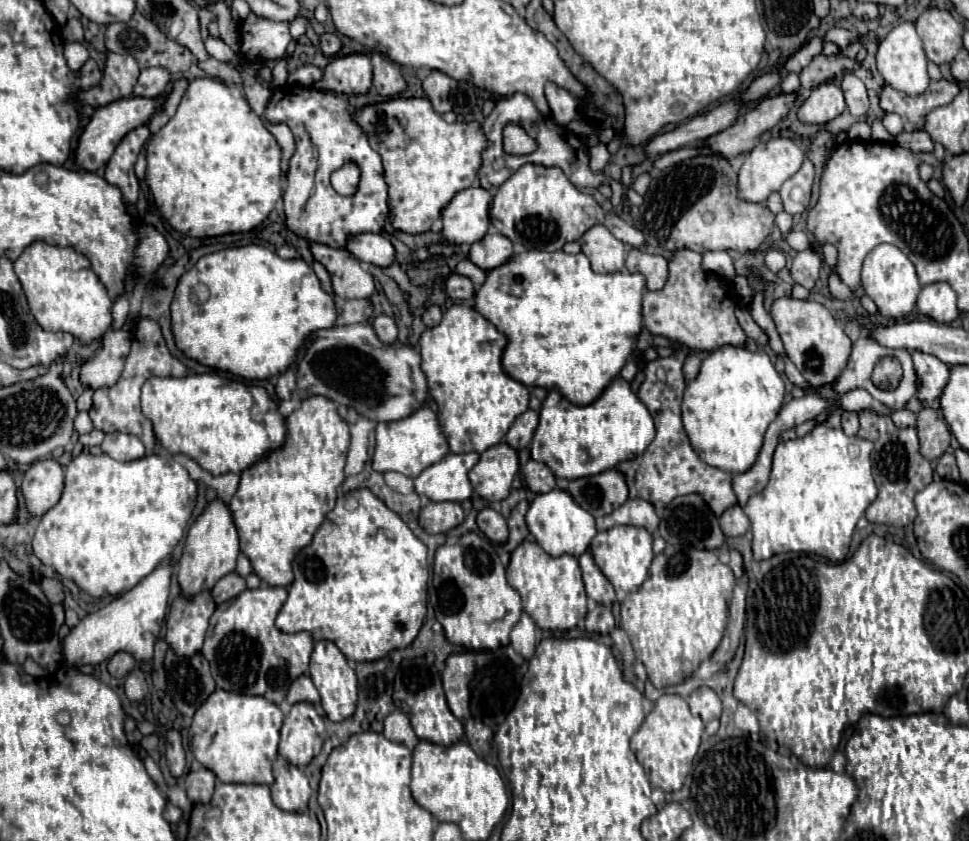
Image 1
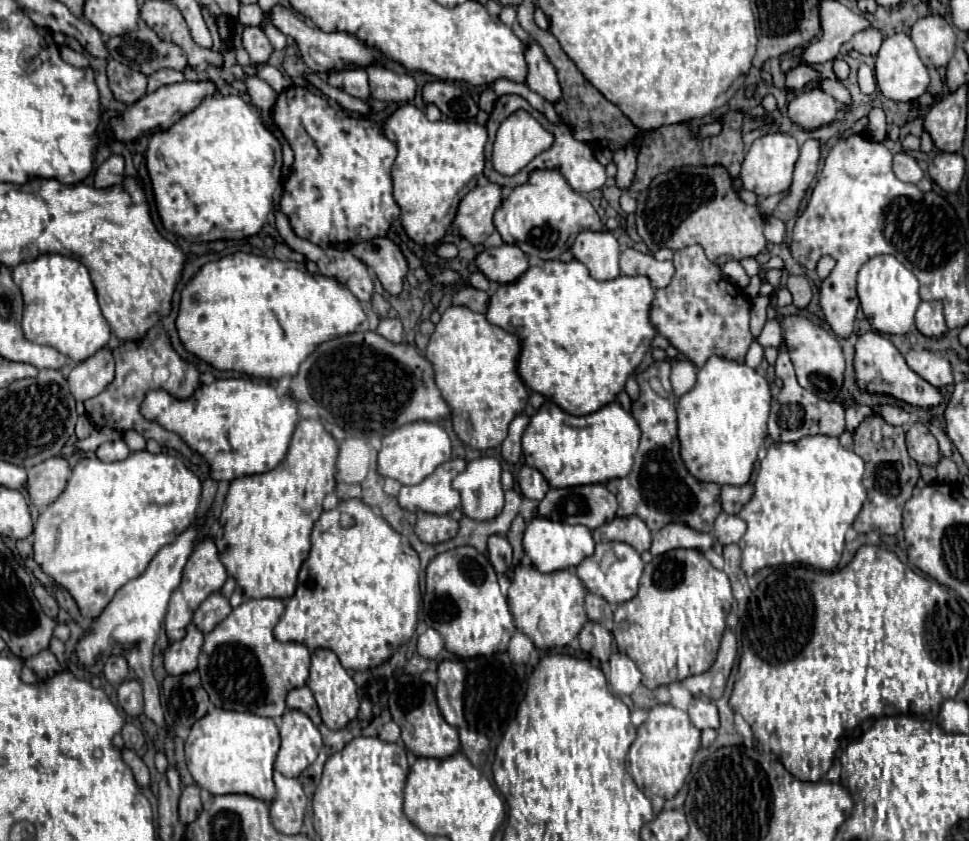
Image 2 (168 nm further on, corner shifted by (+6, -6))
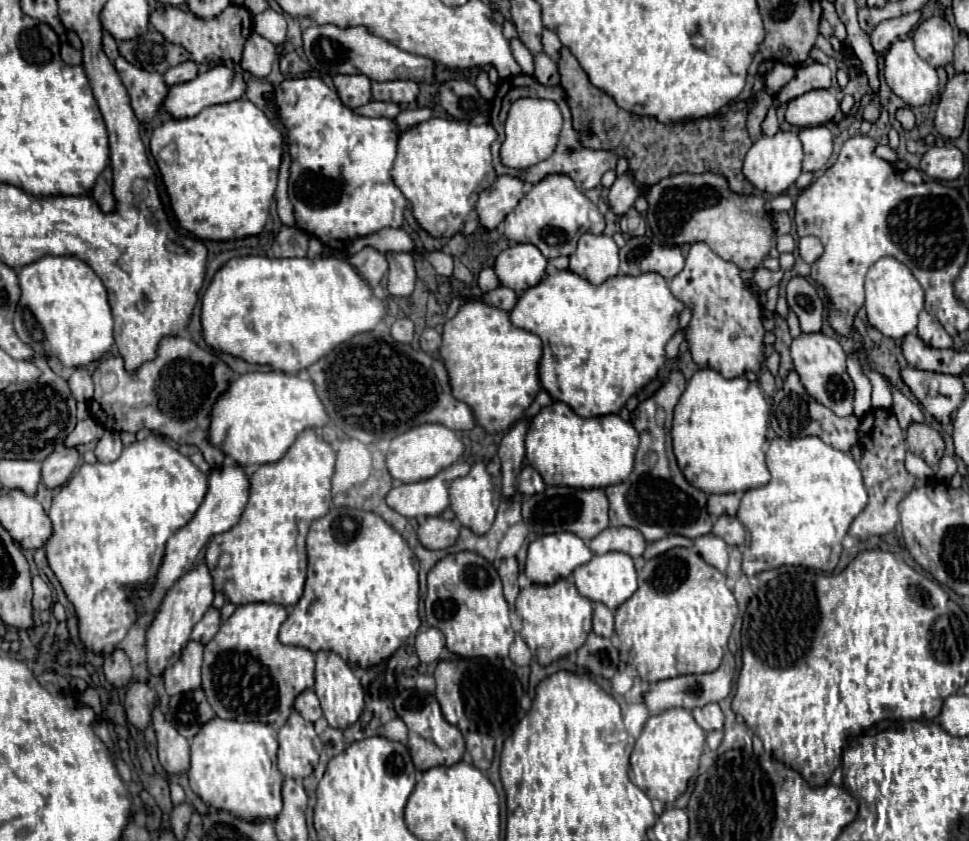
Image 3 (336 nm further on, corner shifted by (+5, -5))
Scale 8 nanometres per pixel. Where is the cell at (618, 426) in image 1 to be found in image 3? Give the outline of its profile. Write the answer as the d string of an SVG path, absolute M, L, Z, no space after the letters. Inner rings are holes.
M552 402L548 408L540 410L532 418L532 426L526 434L526 460L532 468L542 474L544 484L558 486L558 476L562 486L570 488L606 488L626 480L634 468L634 452L638 448L638 432L630 422L624 422L618 414L598 416L598 418L580 418L568 404Z

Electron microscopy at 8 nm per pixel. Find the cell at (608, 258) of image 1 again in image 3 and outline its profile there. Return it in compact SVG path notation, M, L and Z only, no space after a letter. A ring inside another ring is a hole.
M582 234L578 240L578 248L576 252L570 256L570 270L574 274L578 274L580 278L588 280L590 284L602 284L608 278L618 274L618 246L614 244L614 240L606 234Z

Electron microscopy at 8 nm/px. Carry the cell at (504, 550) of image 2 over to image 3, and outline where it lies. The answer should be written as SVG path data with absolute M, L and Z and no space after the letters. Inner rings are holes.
M516 558L502 560L500 568L498 568L498 574L502 578L504 598L506 598L508 606L514 610L514 602L516 602L516 596L520 592L520 588L518 588L518 564L516 564Z

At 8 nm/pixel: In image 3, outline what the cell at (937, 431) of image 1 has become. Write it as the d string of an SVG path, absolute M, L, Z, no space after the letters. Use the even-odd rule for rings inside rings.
M910 424L910 428L906 430L906 442L908 450L920 456L932 468L940 462L944 454L944 440L934 428L926 424Z

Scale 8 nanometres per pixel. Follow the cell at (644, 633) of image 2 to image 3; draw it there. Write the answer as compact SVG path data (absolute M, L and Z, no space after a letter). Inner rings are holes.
M672 548L644 564L638 574L638 590L616 608L618 650L626 664L634 666L646 682L658 682L682 674L714 672L726 652L728 638L738 614L738 604L726 584L726 576L708 566L692 548Z

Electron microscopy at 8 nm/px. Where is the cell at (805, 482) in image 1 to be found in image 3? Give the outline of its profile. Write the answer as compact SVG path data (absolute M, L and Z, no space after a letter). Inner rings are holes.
M818 436L806 438L774 438L766 452L766 464L772 474L770 482L762 488L744 492L738 520L746 530L746 544L742 550L742 570L746 576L754 576L764 570L774 570L778 566L806 566L812 570L822 570L830 574L842 552L842 538L846 536L854 518L864 510L868 494L862 482L862 474L852 456L830 448Z

